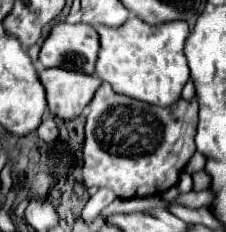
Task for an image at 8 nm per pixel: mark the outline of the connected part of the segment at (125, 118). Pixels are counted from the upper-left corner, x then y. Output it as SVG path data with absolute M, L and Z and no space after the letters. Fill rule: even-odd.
M103 83L89 103L89 115L85 123L85 147L83 147L83 179L87 187L107 187L119 199L137 199L163 195L167 189L179 183L179 175L187 167L191 155L195 153L195 129L197 129L197 97L179 99L169 107L149 105L125 95L119 95L111 89L109 83Z

